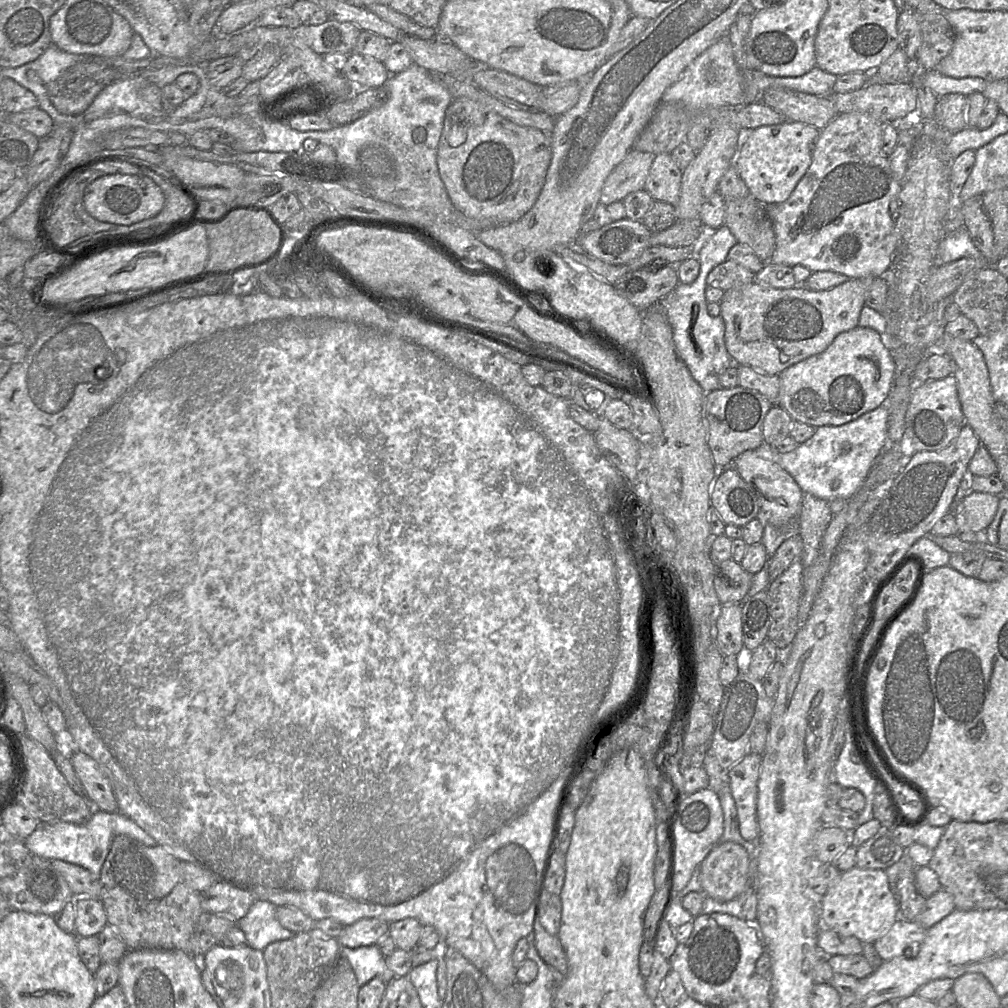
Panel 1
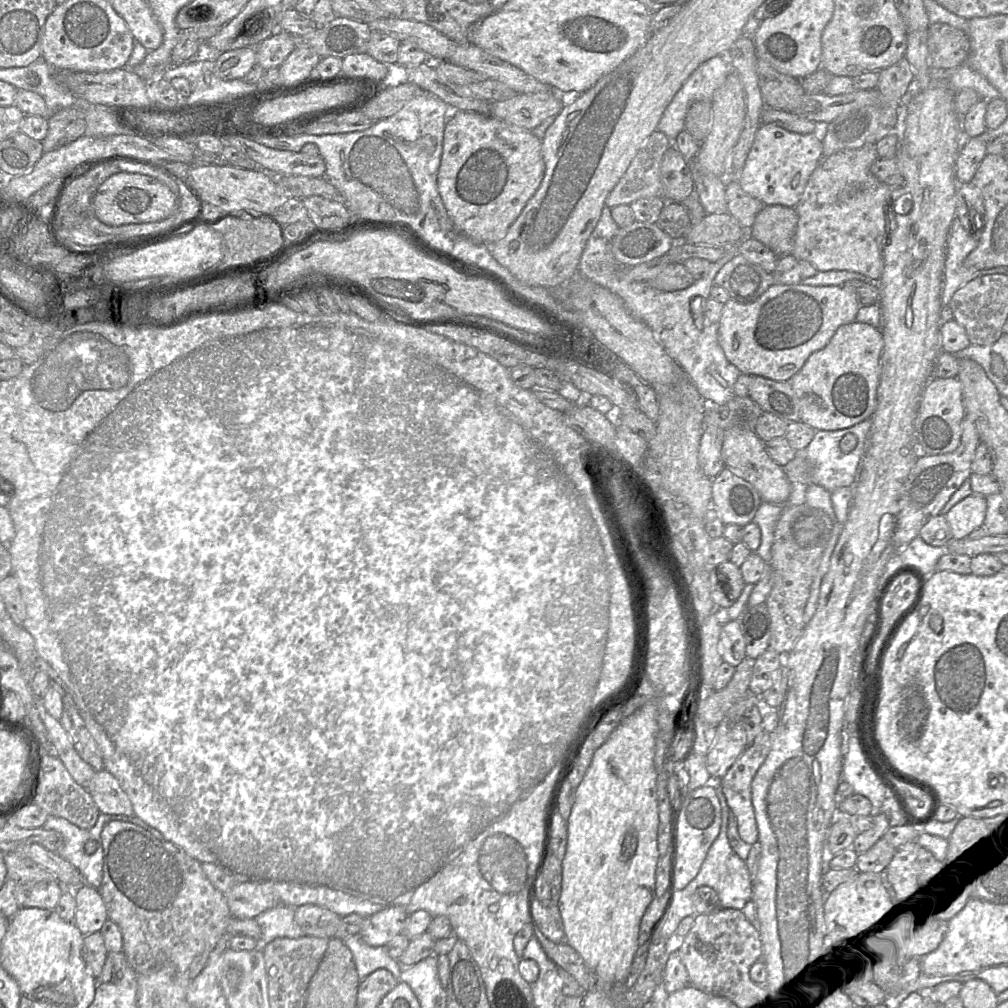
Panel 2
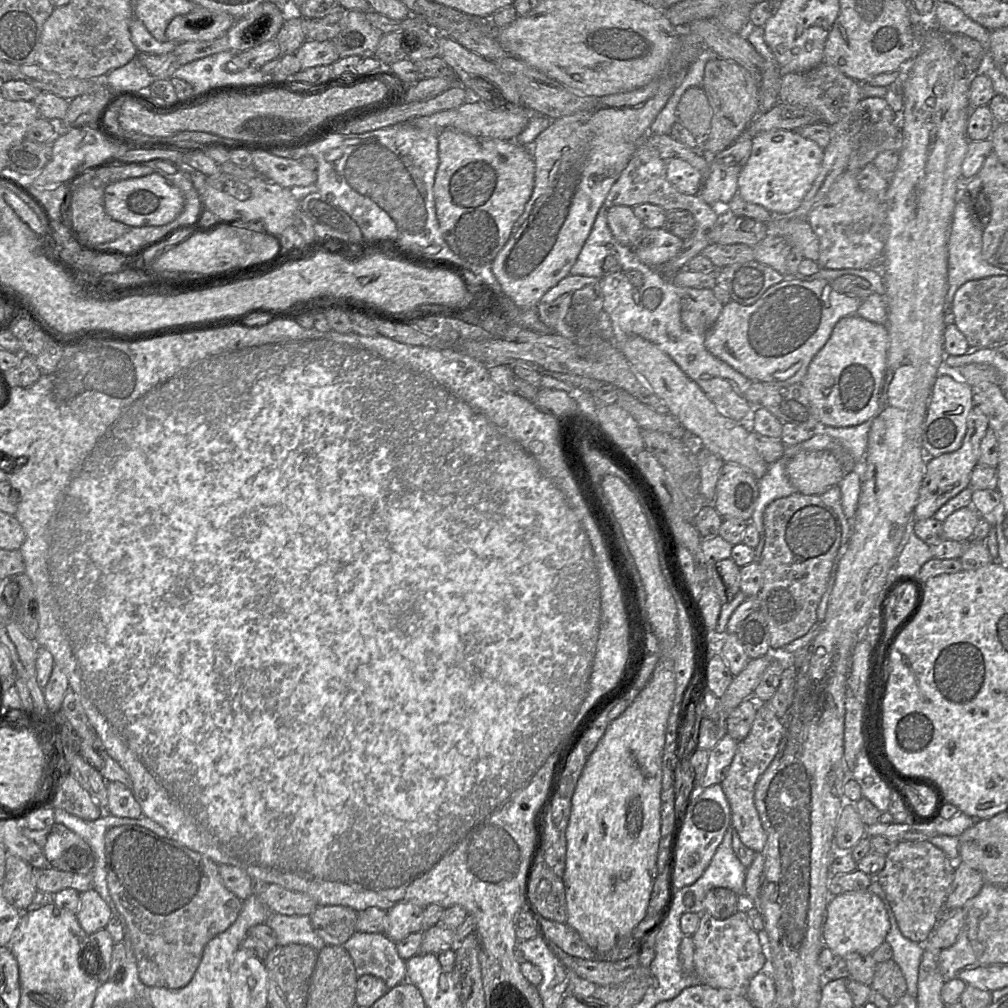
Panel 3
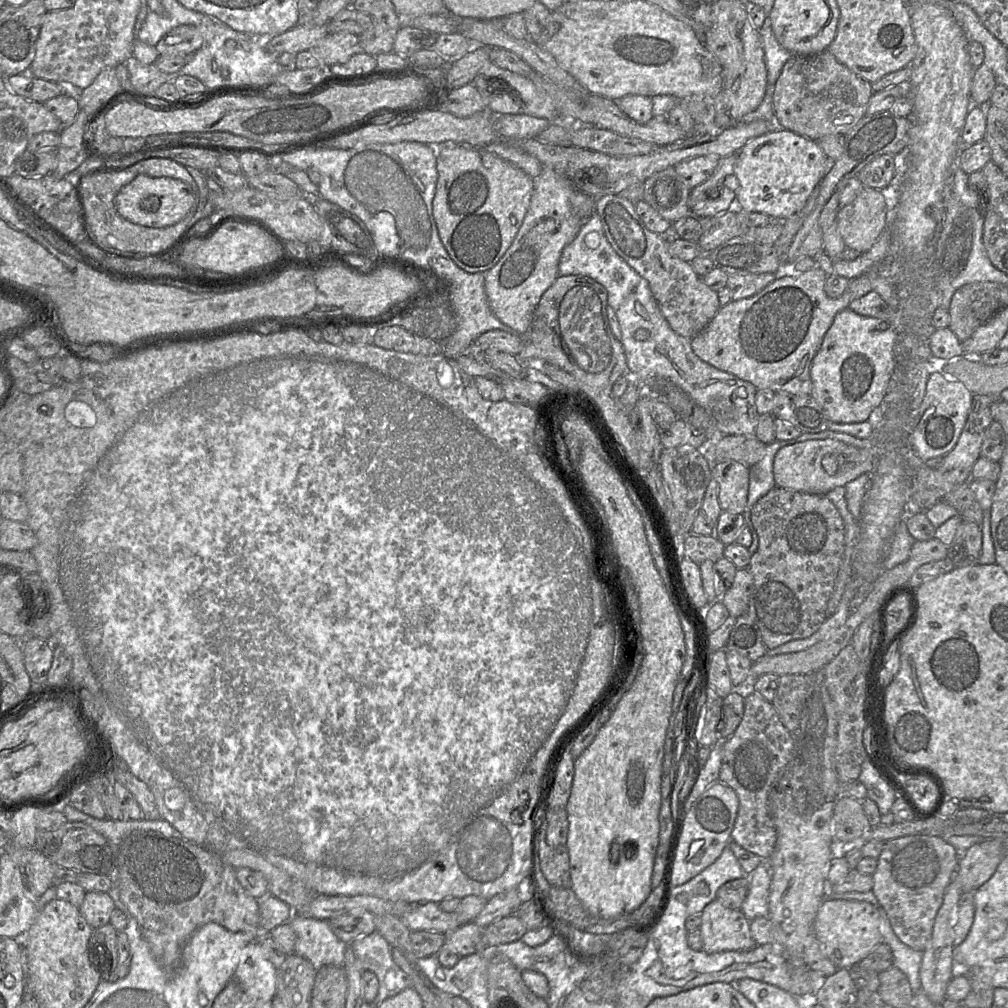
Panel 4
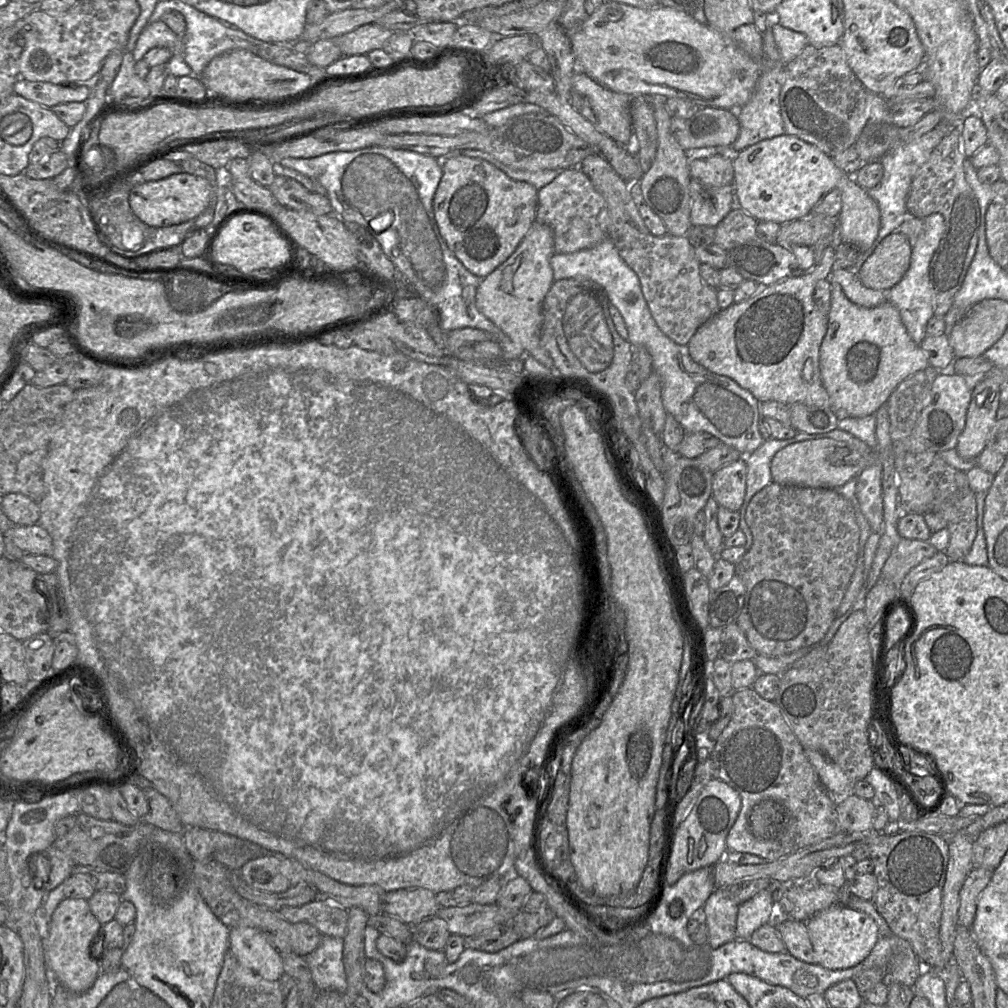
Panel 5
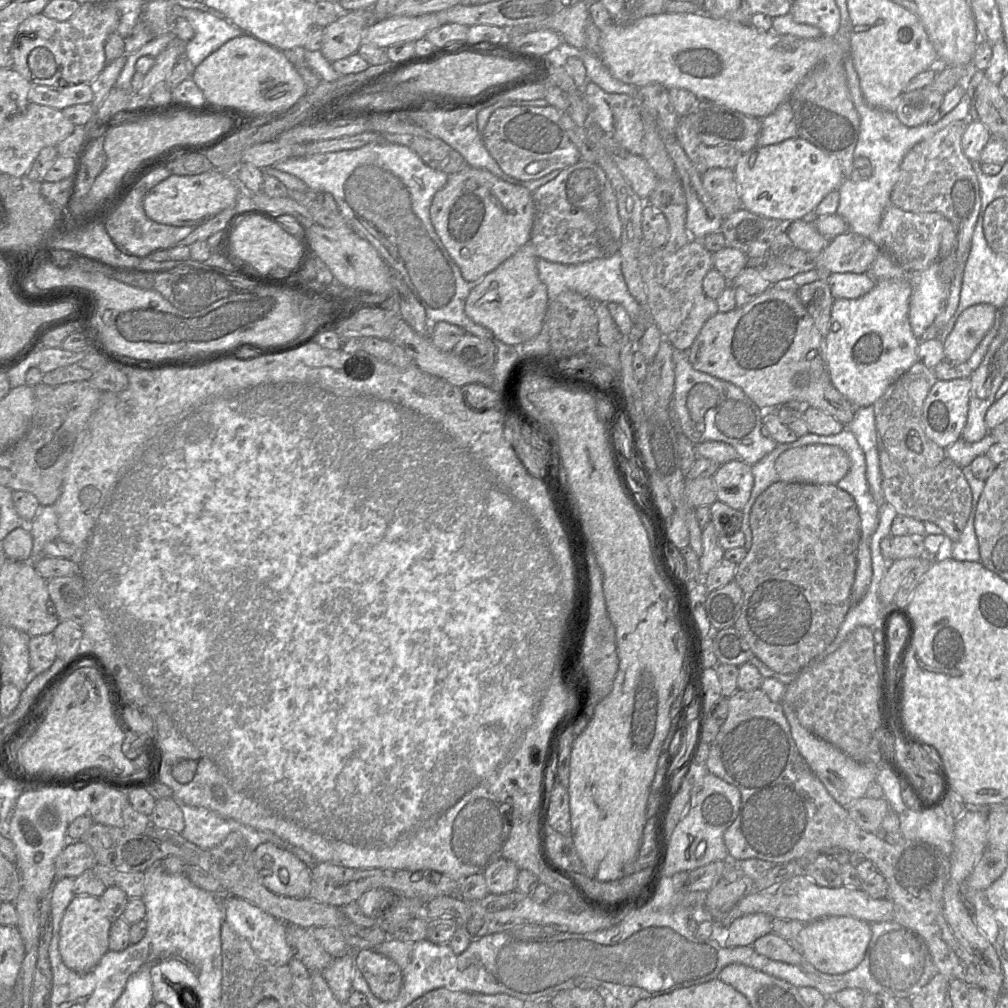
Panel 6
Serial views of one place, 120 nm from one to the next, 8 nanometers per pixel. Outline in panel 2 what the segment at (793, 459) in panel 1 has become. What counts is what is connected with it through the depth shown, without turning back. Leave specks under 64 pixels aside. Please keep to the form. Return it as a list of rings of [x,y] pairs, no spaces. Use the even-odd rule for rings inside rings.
[[[869,418],[849,428],[815,430],[813,439],[803,450],[811,469],[811,483],[818,484],[831,492],[832,506],[840,524],[845,524],[848,519],[853,497],[853,486],[862,464],[870,428],[871,420]],[[848,433],[856,436],[857,445],[850,453],[844,454],[841,452],[839,444]]]

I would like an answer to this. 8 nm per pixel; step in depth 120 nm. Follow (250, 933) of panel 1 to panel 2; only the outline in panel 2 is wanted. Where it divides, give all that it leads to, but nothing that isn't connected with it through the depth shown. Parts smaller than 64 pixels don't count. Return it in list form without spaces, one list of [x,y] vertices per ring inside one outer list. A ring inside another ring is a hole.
[[[278,904],[254,918],[261,928],[259,947],[269,944],[276,938],[296,939],[305,936],[303,930],[295,922],[295,908]]]

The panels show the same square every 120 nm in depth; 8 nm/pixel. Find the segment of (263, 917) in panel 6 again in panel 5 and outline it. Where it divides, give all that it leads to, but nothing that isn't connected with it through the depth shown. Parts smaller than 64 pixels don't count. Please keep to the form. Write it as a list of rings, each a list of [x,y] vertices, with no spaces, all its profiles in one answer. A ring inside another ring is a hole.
[[[230,928],[229,951],[243,966],[268,981],[280,981],[284,973],[281,953],[256,928]]]

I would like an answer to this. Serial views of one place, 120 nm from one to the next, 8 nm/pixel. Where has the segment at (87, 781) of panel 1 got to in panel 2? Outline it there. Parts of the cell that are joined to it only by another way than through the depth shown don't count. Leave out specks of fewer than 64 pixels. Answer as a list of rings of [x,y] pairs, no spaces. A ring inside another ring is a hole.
[[[107,770],[95,771],[87,788],[100,813],[133,816],[133,805],[118,780]]]

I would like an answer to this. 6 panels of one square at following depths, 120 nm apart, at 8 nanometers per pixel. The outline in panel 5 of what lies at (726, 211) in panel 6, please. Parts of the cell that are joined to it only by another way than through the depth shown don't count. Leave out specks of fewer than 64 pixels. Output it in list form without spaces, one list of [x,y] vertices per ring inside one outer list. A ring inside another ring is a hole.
[[[724,155],[691,158],[689,170],[691,178],[707,185],[722,187],[734,182],[733,159]]]

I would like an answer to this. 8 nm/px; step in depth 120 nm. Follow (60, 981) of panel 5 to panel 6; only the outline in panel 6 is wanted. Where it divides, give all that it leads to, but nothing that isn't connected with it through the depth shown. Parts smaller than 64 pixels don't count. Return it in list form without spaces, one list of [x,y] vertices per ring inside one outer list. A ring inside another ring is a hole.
[[[75,896],[66,908],[60,924],[59,952],[64,964],[79,974],[94,969],[109,951],[109,932],[113,920],[107,915],[99,897]]]

